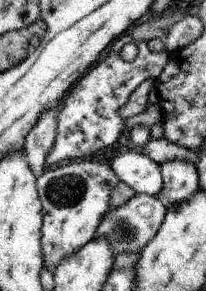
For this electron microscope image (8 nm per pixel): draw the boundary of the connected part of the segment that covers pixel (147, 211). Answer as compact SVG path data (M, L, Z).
M135 193L133 197L121 204L117 209L110 209L105 218L99 223L96 237L105 237L111 243L113 257L121 253L140 253L140 251L158 234L159 227L165 221L167 213L166 204L157 195Z

